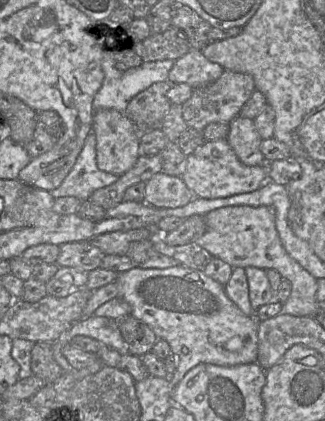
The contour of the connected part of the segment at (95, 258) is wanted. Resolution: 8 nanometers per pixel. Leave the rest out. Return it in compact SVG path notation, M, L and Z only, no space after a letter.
M88 241L70 242L60 245L60 252L56 260L59 267L71 267L90 272L98 267L105 254L89 244Z

